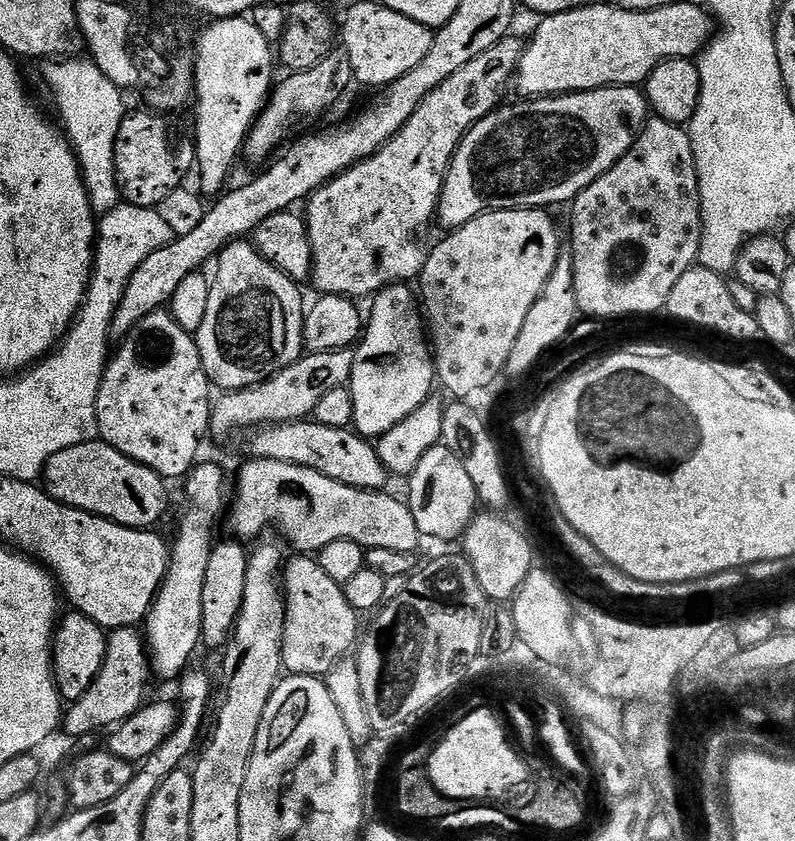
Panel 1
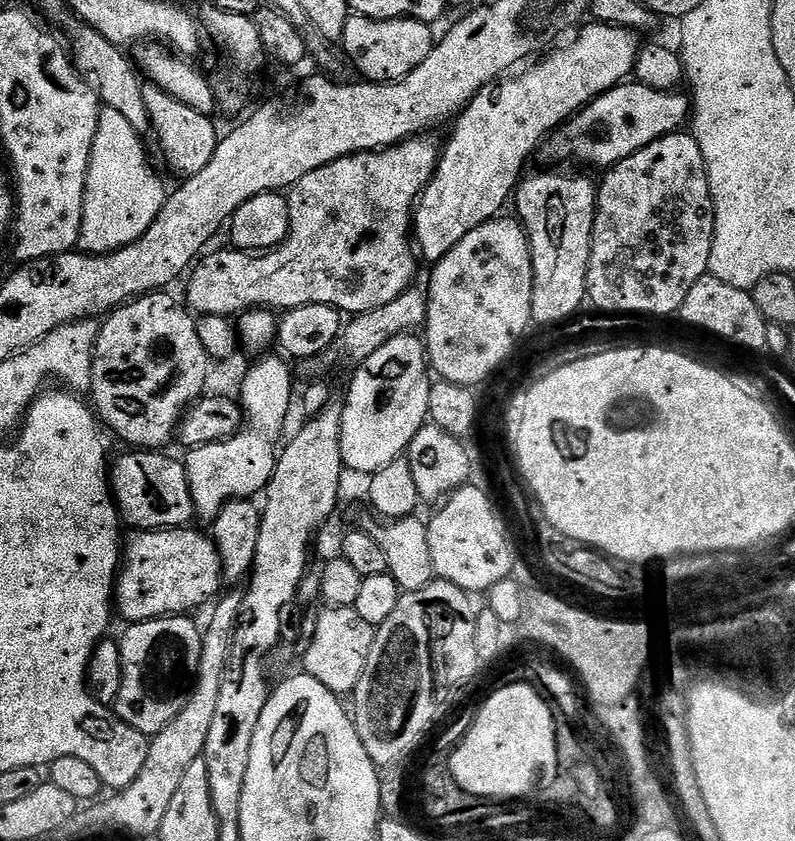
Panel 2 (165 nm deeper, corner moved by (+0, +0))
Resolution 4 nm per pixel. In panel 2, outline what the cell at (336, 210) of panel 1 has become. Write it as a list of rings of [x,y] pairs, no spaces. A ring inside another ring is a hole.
[[[413,136],[393,148],[343,156],[306,174],[287,193],[290,230],[283,244],[259,254],[209,251],[187,277],[187,307],[200,316],[232,318],[253,310],[287,310],[303,304],[321,304],[336,308],[341,314],[359,314],[394,302],[415,281],[412,279],[416,276],[418,256],[414,251],[412,218],[420,193],[432,181],[440,160],[441,149],[424,139],[428,138]]]

